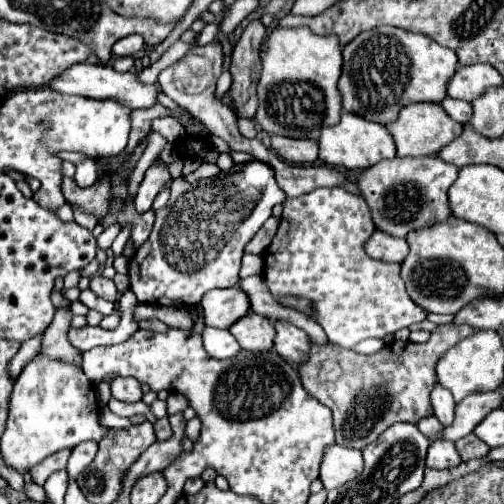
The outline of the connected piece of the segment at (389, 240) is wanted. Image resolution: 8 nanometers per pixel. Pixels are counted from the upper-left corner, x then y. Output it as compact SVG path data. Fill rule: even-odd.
M375 231L373 237L371 237L371 241L367 241L367 245L365 245L365 251L367 251L373 259L379 259L379 261L401 263L401 261L407 257L409 247L407 247L407 241L405 241L405 239L389 237L387 233Z

